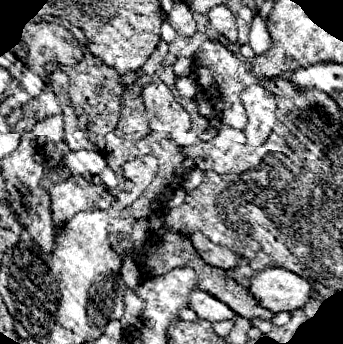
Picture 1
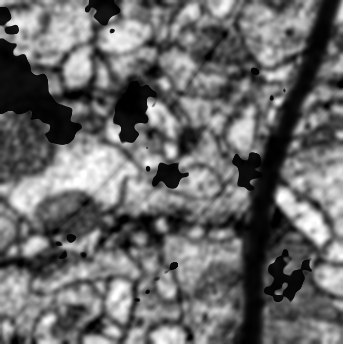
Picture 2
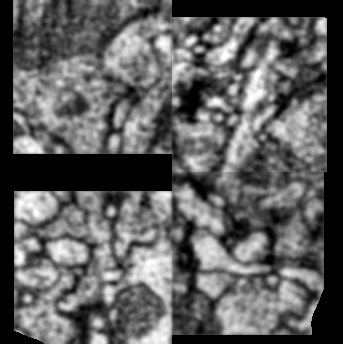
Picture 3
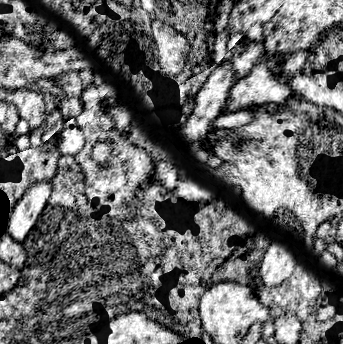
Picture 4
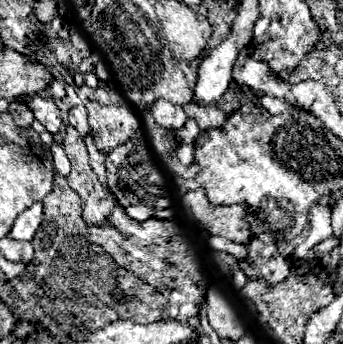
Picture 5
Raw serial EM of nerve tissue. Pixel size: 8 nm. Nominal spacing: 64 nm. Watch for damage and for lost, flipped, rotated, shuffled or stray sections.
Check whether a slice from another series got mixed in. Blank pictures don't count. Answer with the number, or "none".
none

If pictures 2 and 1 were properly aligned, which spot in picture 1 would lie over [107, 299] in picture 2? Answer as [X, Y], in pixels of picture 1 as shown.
[199, 312]

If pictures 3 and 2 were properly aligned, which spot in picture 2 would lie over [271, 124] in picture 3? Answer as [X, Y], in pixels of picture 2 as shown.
[275, 60]

